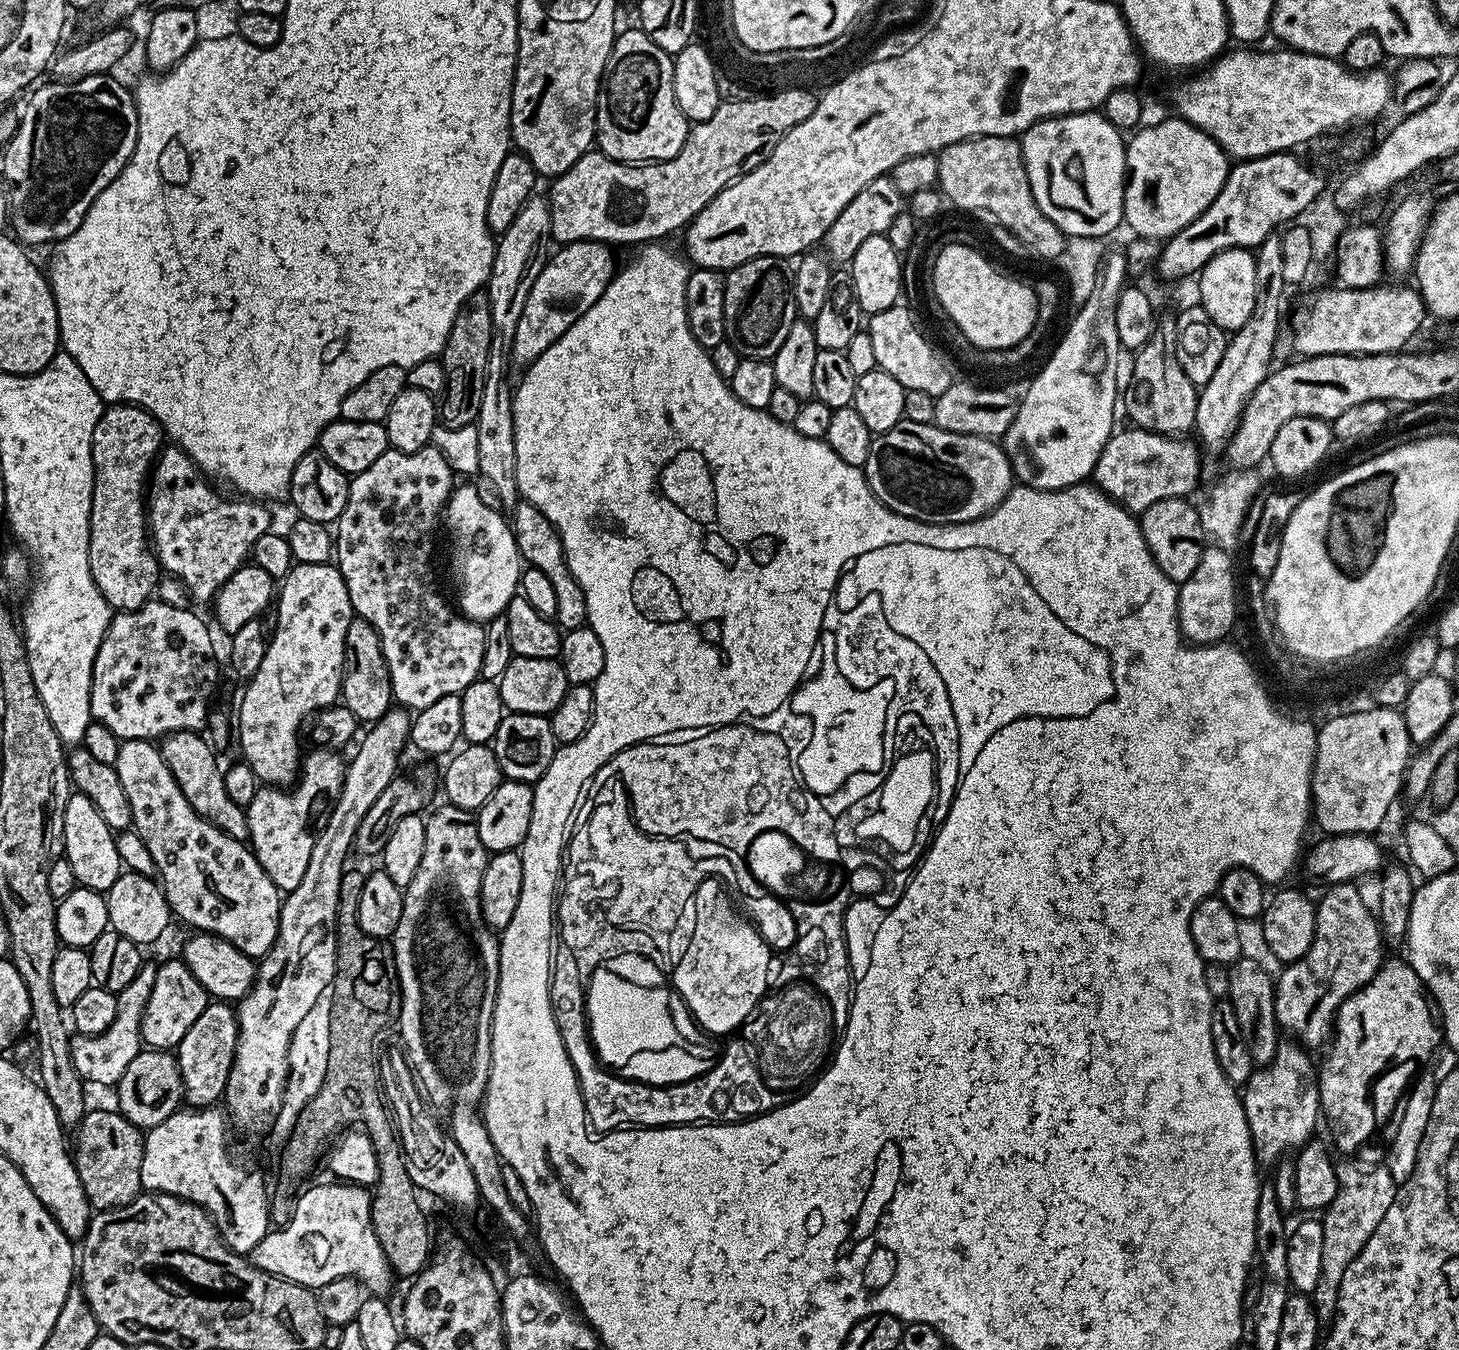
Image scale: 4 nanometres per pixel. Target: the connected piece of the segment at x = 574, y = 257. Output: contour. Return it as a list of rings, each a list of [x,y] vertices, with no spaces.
[[[575,240],[572,244],[557,247],[549,255],[542,274],[538,274],[534,286],[530,286],[530,298],[526,298],[522,318],[518,318],[518,330],[514,330],[510,356],[515,363],[517,360],[518,363],[524,364],[523,366],[535,365],[541,357],[551,353],[554,342],[558,342],[558,338],[562,338],[562,334],[566,334],[566,330],[570,330],[570,326],[574,326],[574,322],[578,322],[578,318],[582,318],[582,314],[586,314],[586,310],[590,310],[590,306],[594,306],[598,298],[602,298],[606,286],[618,271],[618,263],[616,264],[615,258],[612,257],[612,252],[613,249],[601,240]]]

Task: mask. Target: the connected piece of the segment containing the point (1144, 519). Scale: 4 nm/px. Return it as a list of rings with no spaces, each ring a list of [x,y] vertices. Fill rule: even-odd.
[[[1179,496],[1166,498],[1162,502],[1154,502],[1154,506],[1150,506],[1138,516],[1144,541],[1154,562],[1162,570],[1162,574],[1166,574],[1166,578],[1173,580],[1177,586],[1184,584],[1190,574],[1198,570],[1198,562],[1206,547],[1205,521],[1202,519],[1201,510],[1199,512],[1192,502],[1191,499]]]

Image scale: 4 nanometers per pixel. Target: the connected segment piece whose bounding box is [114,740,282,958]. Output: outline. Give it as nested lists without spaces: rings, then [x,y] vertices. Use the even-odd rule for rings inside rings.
[[[123,741],[114,767],[130,798],[132,828],[153,855],[169,908],[193,924],[193,929],[221,936],[248,956],[263,958],[278,934],[282,893],[270,882],[251,847],[230,838],[192,809],[153,741]]]

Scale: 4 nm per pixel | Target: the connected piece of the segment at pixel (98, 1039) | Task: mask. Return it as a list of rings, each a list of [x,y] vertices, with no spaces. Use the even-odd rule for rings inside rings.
[[[148,962],[141,963],[138,974],[134,974],[130,986],[126,986],[118,994],[118,1014],[114,1022],[106,1031],[98,1033],[96,1036],[73,1035],[69,1042],[70,1058],[74,1070],[80,1079],[92,1084],[109,1084],[115,1086],[119,1084],[122,1074],[126,1074],[126,1066],[134,1062],[134,1058],[142,1050],[140,1039],[140,1019],[146,1010],[146,1002],[152,993],[152,987],[156,981],[157,965]]]

